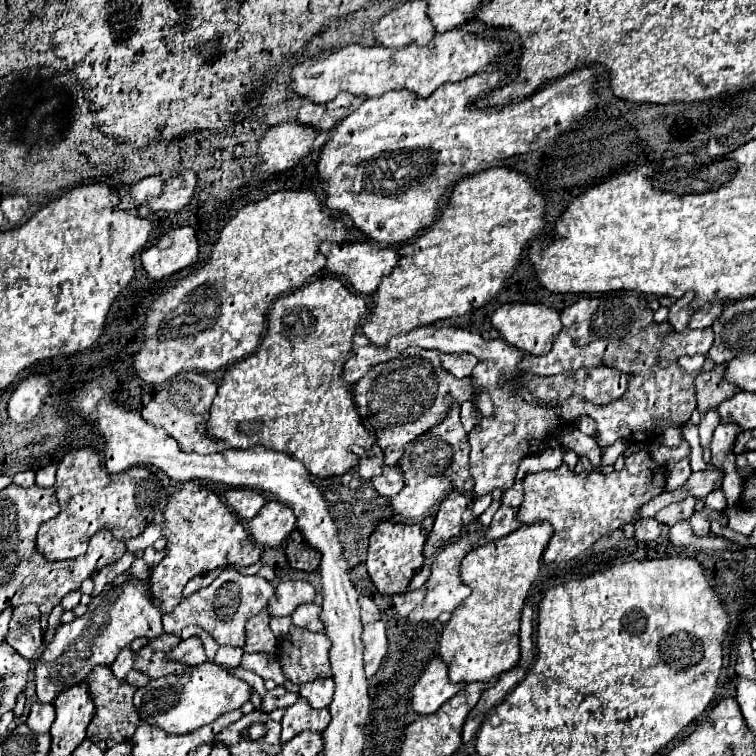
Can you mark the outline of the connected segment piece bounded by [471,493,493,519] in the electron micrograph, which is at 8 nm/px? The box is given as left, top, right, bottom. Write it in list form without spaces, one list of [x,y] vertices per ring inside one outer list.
[[[491,493],[484,496],[478,497],[472,506],[472,512],[474,513],[476,519],[490,506],[492,502]]]

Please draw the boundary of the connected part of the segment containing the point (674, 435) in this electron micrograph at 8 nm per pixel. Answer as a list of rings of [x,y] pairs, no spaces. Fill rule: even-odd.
[[[671,427],[663,432],[662,443],[673,448],[677,447],[682,442],[682,439],[680,428]]]

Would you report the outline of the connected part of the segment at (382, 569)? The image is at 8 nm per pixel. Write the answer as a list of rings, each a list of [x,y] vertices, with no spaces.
[[[391,520],[381,522],[369,540],[367,572],[381,594],[401,594],[407,590],[413,574],[423,566],[423,544],[425,530],[421,524],[395,524]]]

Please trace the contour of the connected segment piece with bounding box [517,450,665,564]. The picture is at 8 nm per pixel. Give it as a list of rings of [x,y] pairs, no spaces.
[[[635,452],[625,458],[625,466],[619,472],[581,472],[575,474],[561,464],[555,470],[529,472],[523,478],[525,498],[519,506],[519,522],[549,522],[553,526],[553,536],[543,552],[543,562],[571,560],[593,546],[601,536],[615,532],[627,522],[635,522],[637,510],[651,498],[665,490],[665,472],[653,462],[649,452]]]

